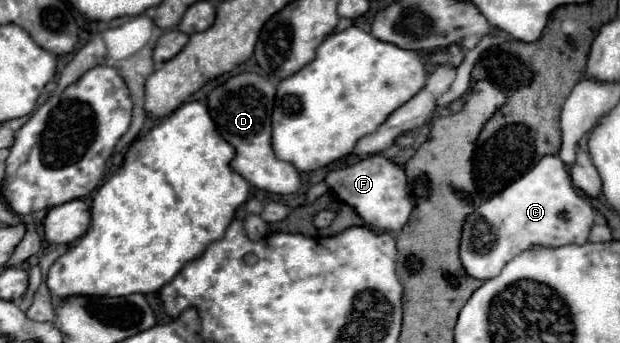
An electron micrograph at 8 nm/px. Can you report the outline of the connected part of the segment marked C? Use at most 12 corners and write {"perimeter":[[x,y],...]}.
{"perimeter":[[544,156],[466,218],[460,260],[498,276],[534,244],[584,244],[594,210]]}

